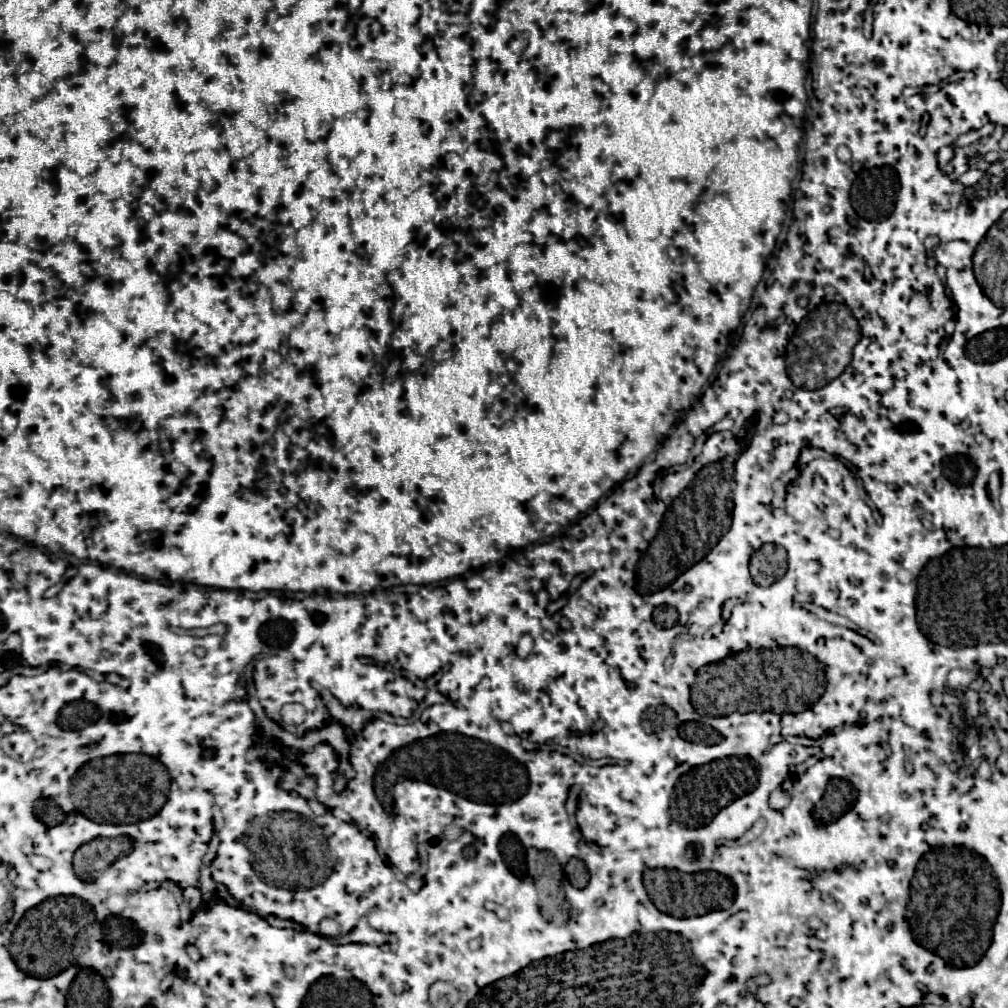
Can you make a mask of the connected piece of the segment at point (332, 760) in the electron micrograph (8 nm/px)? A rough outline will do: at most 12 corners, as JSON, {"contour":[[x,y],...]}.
{"contour":[[327,742],[302,754],[300,762],[316,776],[316,798],[334,794],[336,752]]}

